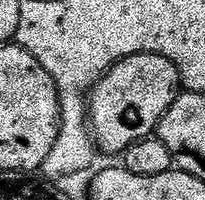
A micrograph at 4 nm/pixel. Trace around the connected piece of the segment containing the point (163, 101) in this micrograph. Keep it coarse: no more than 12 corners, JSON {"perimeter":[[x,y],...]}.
{"perimeter":[[163,55],[110,67],[87,100],[98,150],[156,134],[182,92]]}

